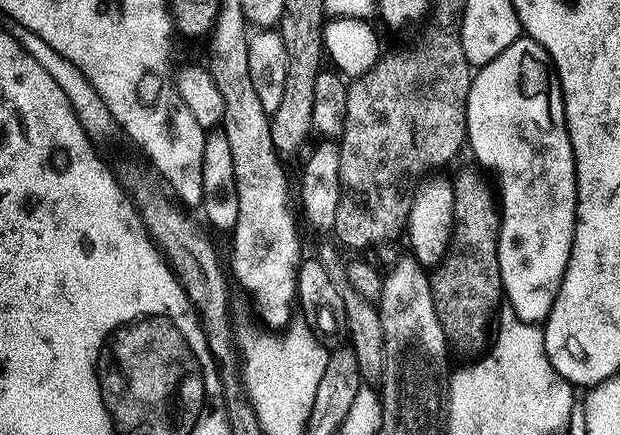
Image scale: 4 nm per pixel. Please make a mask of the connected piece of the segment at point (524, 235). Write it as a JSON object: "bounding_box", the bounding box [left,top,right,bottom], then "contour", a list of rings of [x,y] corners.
{"bounding_box":[466,35,578,322],"contour":[[[520,35],[512,43],[512,47],[504,47],[504,51],[500,51],[500,55],[496,55],[496,59],[492,59],[492,63],[481,66],[473,74],[470,90],[468,91],[468,107],[466,108],[466,139],[468,149],[474,152],[475,159],[479,161],[477,164],[483,170],[491,169],[498,176],[498,185],[496,181],[496,189],[500,194],[498,262],[500,263],[502,291],[505,300],[508,302],[508,308],[521,321],[545,322],[546,316],[552,311],[552,303],[556,303],[556,295],[560,291],[560,283],[564,279],[564,271],[568,267],[568,259],[572,251],[574,224],[576,223],[576,203],[578,202],[578,184],[576,183],[576,167],[574,166],[574,148],[566,130],[566,112],[562,102],[562,88],[558,86],[558,79],[551,66],[550,56],[544,51],[544,47],[540,47],[540,43],[536,43],[531,37]]]}

